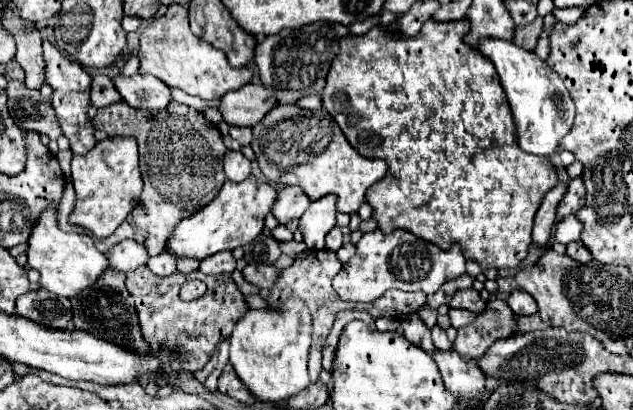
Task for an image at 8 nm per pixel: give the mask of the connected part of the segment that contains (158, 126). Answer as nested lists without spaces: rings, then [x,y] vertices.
[[[172,100],[160,112],[136,112],[124,102],[100,108],[92,120],[94,128],[104,130],[108,136],[134,136],[140,148],[140,172],[144,190],[138,206],[132,210],[134,224],[148,232],[148,256],[158,256],[164,250],[164,240],[172,228],[186,216],[204,208],[220,192],[226,176],[222,170],[222,156],[228,150],[222,142],[220,130],[204,120],[204,116]]]

